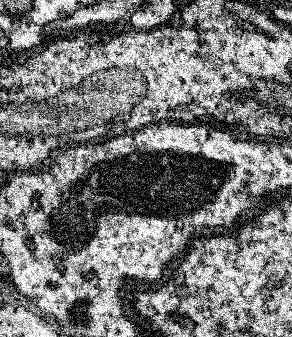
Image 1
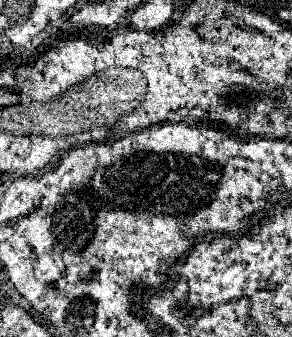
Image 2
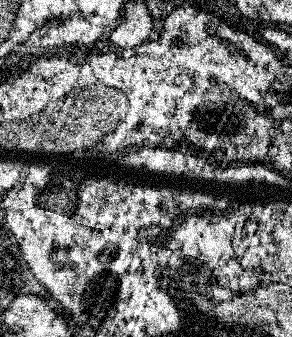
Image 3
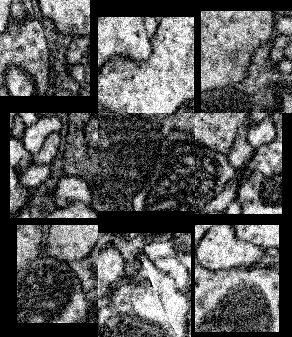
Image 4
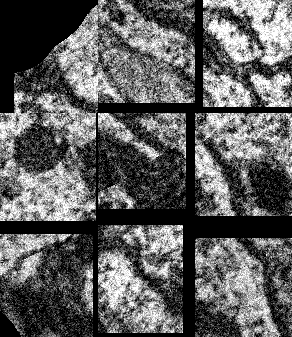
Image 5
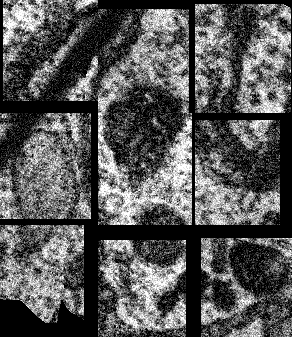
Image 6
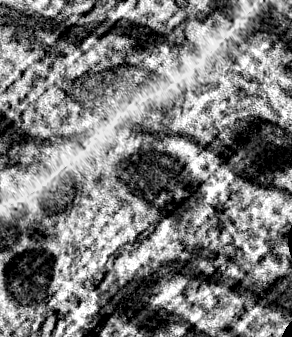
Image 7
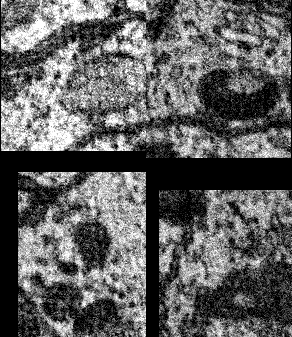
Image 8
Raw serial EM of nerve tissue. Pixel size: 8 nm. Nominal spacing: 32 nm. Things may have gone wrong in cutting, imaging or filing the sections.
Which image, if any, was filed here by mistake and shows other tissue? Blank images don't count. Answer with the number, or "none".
4

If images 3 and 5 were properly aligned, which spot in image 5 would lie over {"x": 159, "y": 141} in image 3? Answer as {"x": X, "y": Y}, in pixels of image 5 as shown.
{"x": 220, "y": 149}

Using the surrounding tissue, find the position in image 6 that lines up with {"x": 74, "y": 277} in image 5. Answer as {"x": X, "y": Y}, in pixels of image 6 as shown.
{"x": 260, "y": 155}

